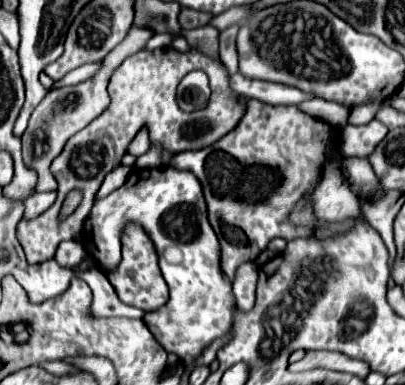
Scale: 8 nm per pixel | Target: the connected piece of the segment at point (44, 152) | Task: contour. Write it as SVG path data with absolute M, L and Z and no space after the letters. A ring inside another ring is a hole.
M132 24L132 28L128 30L126 38L102 60L102 68L88 80L76 84L76 86L66 86L66 88L58 88L58 90L50 90L46 94L46 98L38 104L40 108L36 108L32 112L32 118L28 122L28 128L22 134L22 152L24 152L24 164L28 168L32 168L38 174L38 182L34 192L50 192L56 190L56 180L54 176L48 172L52 160L62 152L66 140L70 136L74 136L76 132L80 132L84 126L88 126L98 114L102 114L106 110L106 106L110 104L110 96L106 92L108 80L114 72L114 68L118 68L124 58L140 52L146 48L146 42L154 36L154 32L150 32L148 28L138 28L136 24Z

